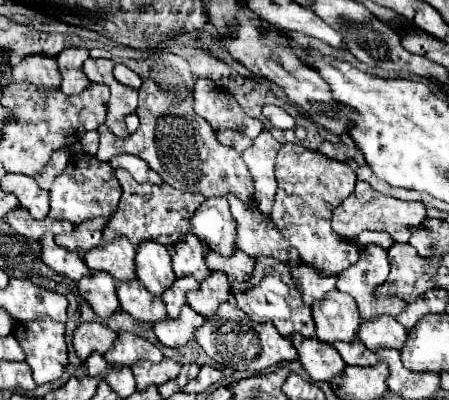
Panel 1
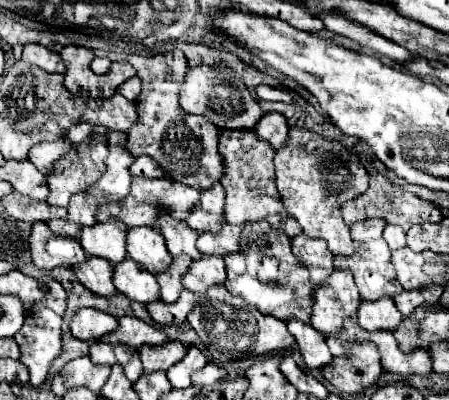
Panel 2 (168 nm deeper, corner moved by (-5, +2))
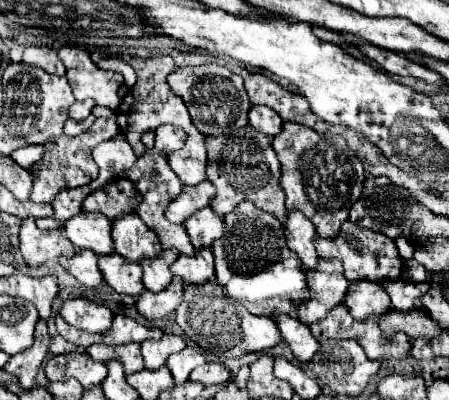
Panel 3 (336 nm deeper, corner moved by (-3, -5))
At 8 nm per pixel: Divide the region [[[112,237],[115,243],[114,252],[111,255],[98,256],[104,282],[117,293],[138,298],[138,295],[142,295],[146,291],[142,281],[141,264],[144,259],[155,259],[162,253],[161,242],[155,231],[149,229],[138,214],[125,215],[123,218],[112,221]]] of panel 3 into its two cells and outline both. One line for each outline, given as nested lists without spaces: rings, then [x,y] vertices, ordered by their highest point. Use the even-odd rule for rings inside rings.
[[[138,214],[112,221],[112,237],[114,253],[128,262],[142,264],[144,259],[155,259],[163,251],[155,231],[149,229]]]
[[[114,252],[111,255],[98,256],[98,262],[105,284],[117,293],[138,298],[138,295],[146,291],[141,264],[128,262]]]

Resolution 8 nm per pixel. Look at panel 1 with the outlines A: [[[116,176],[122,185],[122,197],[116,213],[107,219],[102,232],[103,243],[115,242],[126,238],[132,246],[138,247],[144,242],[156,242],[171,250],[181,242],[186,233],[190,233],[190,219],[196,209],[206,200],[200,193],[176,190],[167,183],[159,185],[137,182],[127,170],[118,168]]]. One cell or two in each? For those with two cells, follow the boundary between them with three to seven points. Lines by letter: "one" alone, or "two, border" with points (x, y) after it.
A: one

